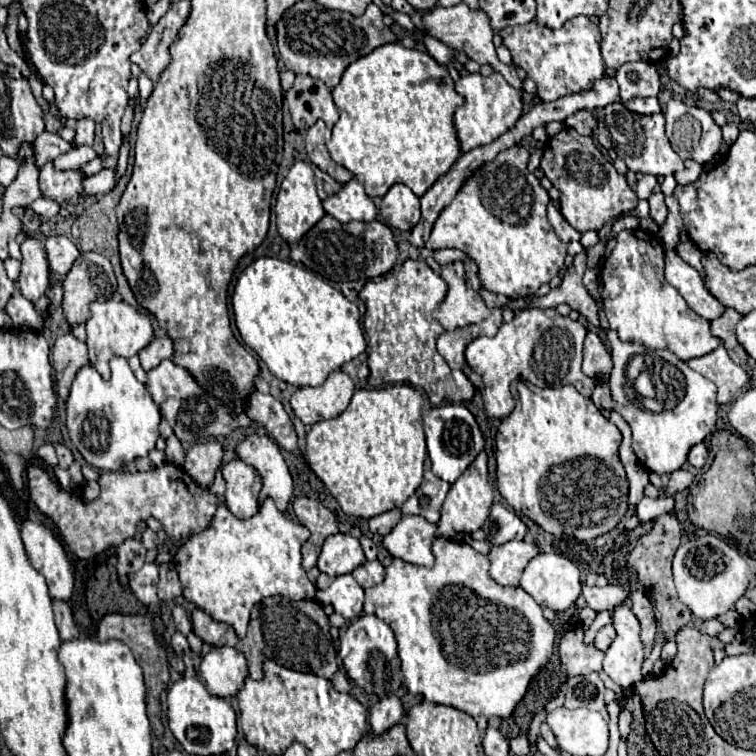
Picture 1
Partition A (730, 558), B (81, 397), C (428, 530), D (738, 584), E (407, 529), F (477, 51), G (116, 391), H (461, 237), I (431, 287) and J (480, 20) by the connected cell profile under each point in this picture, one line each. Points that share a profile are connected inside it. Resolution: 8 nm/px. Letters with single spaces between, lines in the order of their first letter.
A D
B G
C E
F J
H
I

